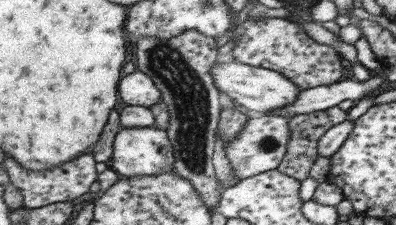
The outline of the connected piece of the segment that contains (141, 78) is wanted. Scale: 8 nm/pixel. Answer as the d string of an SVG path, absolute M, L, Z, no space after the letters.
M138 69L121 79L119 94L128 106L143 105L151 108L162 100L161 90L158 89L153 78Z

